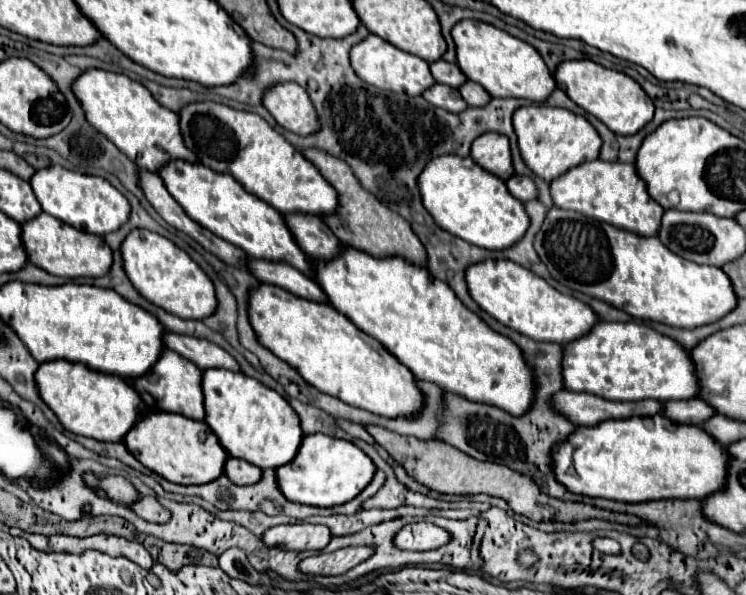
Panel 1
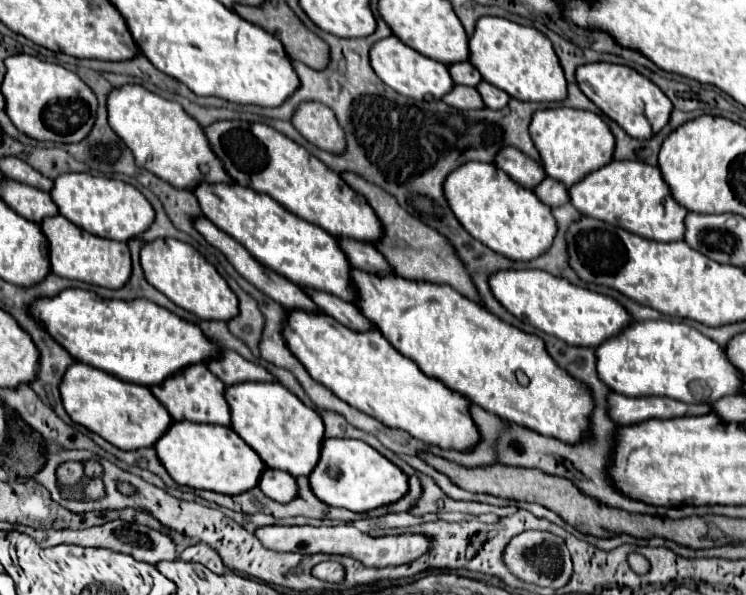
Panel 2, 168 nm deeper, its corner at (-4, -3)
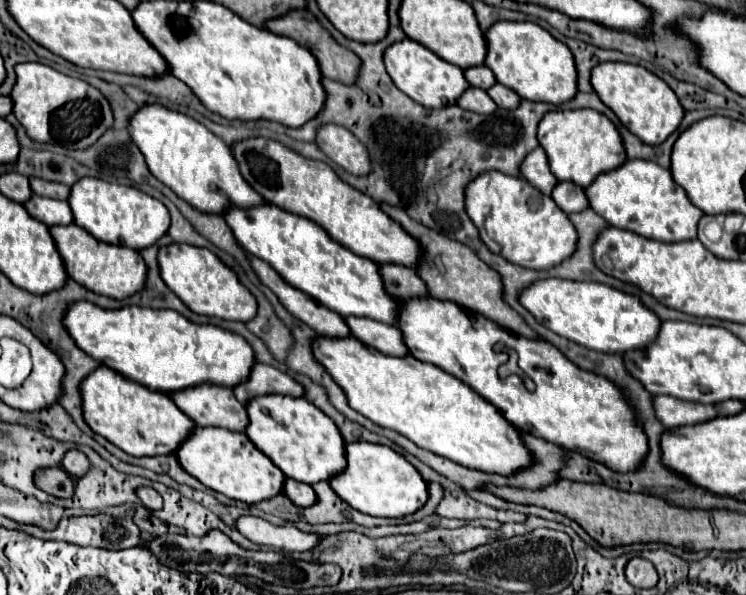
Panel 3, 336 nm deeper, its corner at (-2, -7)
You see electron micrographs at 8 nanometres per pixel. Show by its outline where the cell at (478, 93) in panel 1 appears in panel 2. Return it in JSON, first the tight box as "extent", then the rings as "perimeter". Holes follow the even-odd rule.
{"extent":[477,82,511,110],"perimeter":[[[481,82],[481,84],[477,86],[477,90],[479,90],[485,106],[489,106],[489,108],[493,108],[493,110],[505,108],[505,104],[511,100],[511,96],[509,96],[505,90],[501,90],[501,88],[497,90],[497,88],[495,88],[493,84],[489,84],[489,82]]]}

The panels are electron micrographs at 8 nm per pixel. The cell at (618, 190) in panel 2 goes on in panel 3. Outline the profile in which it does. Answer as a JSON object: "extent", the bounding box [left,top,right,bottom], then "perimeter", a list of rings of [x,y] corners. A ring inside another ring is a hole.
{"extent":[587,160,703,242],"perimeter":[[[627,160],[625,164],[603,172],[587,188],[589,206],[607,220],[609,226],[663,242],[683,242],[697,236],[697,222],[703,216],[683,190],[671,178],[671,172],[649,160]]]}

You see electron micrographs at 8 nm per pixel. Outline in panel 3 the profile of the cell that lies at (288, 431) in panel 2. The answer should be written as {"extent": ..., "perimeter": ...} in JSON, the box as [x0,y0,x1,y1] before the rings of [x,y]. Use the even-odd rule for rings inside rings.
{"extent":[245,394,345,484],"perimeter":[[[275,394],[255,396],[247,404],[247,418],[249,424],[245,434],[287,478],[315,484],[329,480],[335,472],[343,470],[345,444],[339,436],[339,430],[335,428],[335,422],[331,422],[329,416],[325,416],[305,398]]]}

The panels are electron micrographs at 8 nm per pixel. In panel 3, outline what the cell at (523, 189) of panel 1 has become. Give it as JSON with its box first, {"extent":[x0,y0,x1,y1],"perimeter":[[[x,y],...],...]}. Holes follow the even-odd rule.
{"extent":[551,182,587,214],"perimeter":[[[559,182],[559,188],[555,188],[555,192],[551,192],[551,198],[565,214],[579,212],[579,210],[587,208],[585,190],[581,188],[581,198],[579,198],[579,186],[575,186],[571,182]]]}

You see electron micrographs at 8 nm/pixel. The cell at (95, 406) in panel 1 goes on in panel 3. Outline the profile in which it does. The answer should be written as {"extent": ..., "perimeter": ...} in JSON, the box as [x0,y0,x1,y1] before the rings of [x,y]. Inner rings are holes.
{"extent":[81,366,195,456],"perimeter":[[[99,366],[81,382],[81,410],[87,426],[127,452],[129,456],[159,456],[179,448],[185,436],[195,426],[167,394],[153,392],[137,382],[131,382],[111,368]]]}

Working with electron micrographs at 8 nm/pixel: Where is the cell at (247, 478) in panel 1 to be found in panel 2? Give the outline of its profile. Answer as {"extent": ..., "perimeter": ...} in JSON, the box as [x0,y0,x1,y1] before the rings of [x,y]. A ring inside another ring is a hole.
{"extent":[259,468,297,502],"perimeter":[[[267,468],[261,476],[259,488],[277,502],[289,502],[293,500],[293,496],[297,496],[297,480],[283,470]]]}

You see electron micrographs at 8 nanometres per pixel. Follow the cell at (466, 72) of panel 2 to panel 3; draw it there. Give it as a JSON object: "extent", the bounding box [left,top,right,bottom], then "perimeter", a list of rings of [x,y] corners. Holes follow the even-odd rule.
{"extent":[465,66,495,88],"perimeter":[[[473,66],[473,68],[467,68],[465,70],[465,78],[471,86],[481,86],[481,88],[491,88],[495,84],[495,76],[491,74],[489,68],[485,66]]]}

